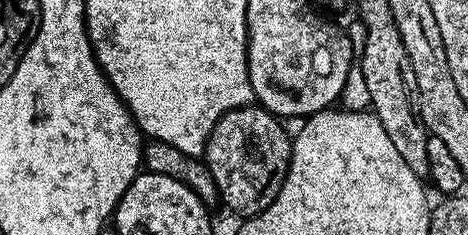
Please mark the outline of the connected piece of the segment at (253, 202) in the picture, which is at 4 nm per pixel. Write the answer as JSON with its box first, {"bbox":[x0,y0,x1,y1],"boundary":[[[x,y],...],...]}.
{"bbox":[204,103,292,218],"boundary":[[[251,103],[228,111],[216,123],[216,127],[212,127],[210,137],[206,141],[204,160],[218,188],[221,204],[223,206],[226,204],[232,212],[239,213],[239,218],[254,217],[265,211],[272,203],[272,199],[276,199],[276,195],[284,183],[290,166],[292,137],[289,132],[286,134],[286,129],[282,125],[285,124],[274,114],[269,113],[267,109],[257,103]]]}

